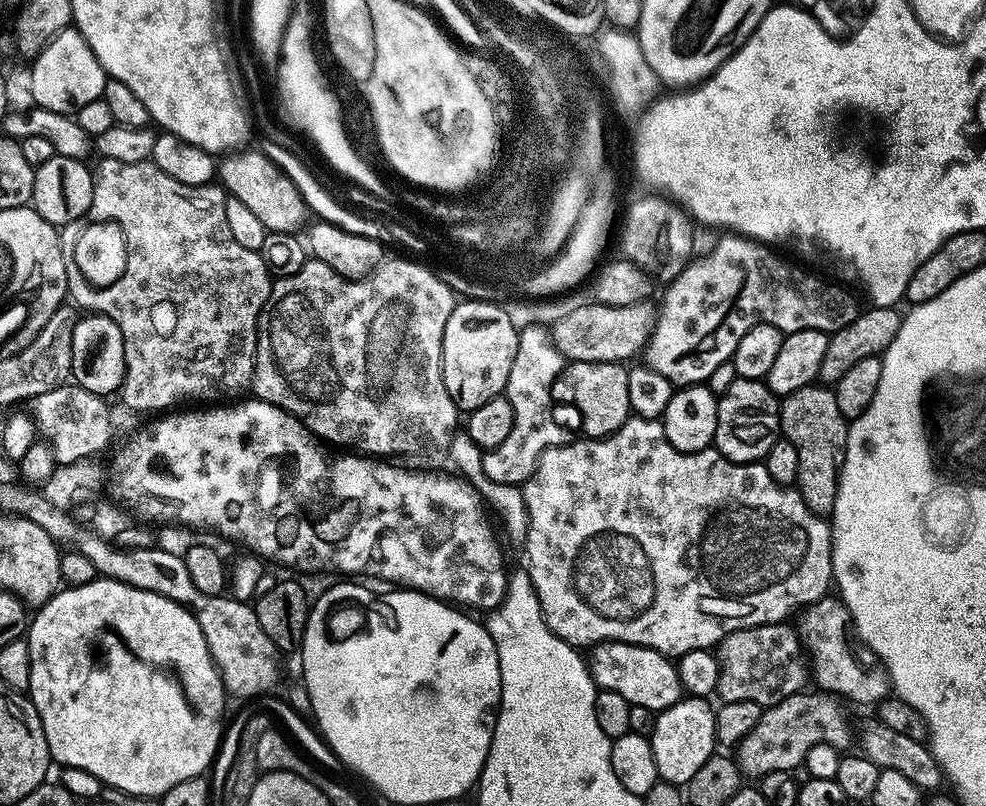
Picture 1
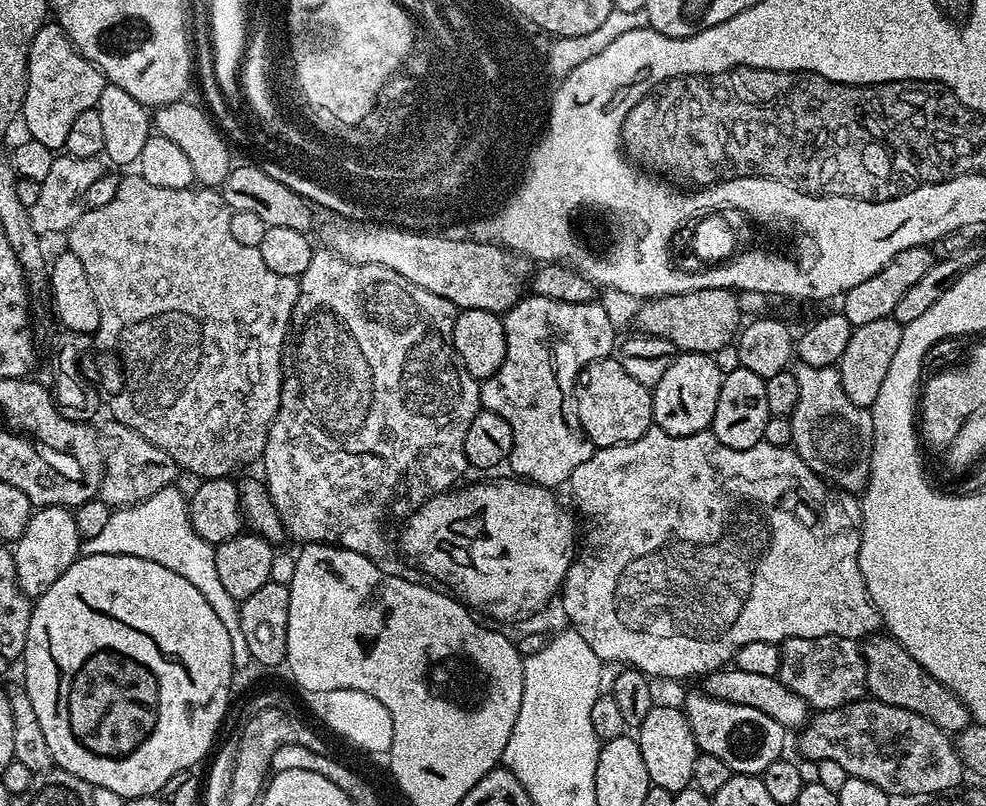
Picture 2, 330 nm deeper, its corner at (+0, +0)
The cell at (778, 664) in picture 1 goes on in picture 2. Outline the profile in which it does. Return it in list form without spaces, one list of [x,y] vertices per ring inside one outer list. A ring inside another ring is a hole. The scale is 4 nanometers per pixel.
[[[819,636],[818,638],[790,638],[780,644],[780,671],[778,679],[794,694],[801,696],[809,709],[825,712],[851,700],[861,699],[866,692],[866,666],[862,648],[857,641],[842,640],[839,636]]]

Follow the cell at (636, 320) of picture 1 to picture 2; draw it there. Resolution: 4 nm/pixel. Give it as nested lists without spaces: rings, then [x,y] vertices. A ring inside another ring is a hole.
[[[707,288],[679,292],[673,296],[653,296],[645,299],[636,312],[636,324],[641,333],[666,338],[680,352],[715,354],[722,346],[733,343],[742,327],[740,300],[731,288]]]

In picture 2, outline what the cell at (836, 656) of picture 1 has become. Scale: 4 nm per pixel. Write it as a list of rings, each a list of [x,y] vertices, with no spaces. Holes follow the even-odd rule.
[[[873,634],[867,637],[862,644],[862,655],[866,666],[866,688],[875,699],[922,714],[922,718],[934,722],[934,726],[949,734],[960,732],[969,724],[968,707],[891,636]]]

